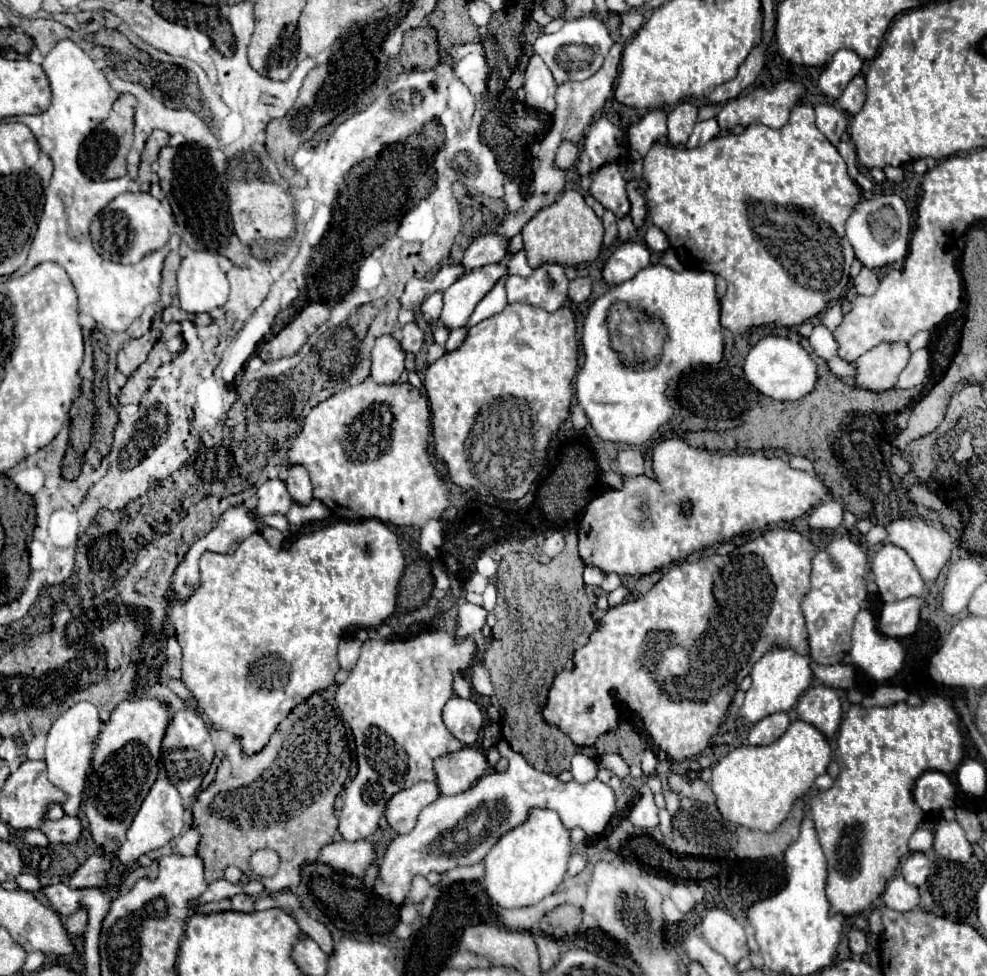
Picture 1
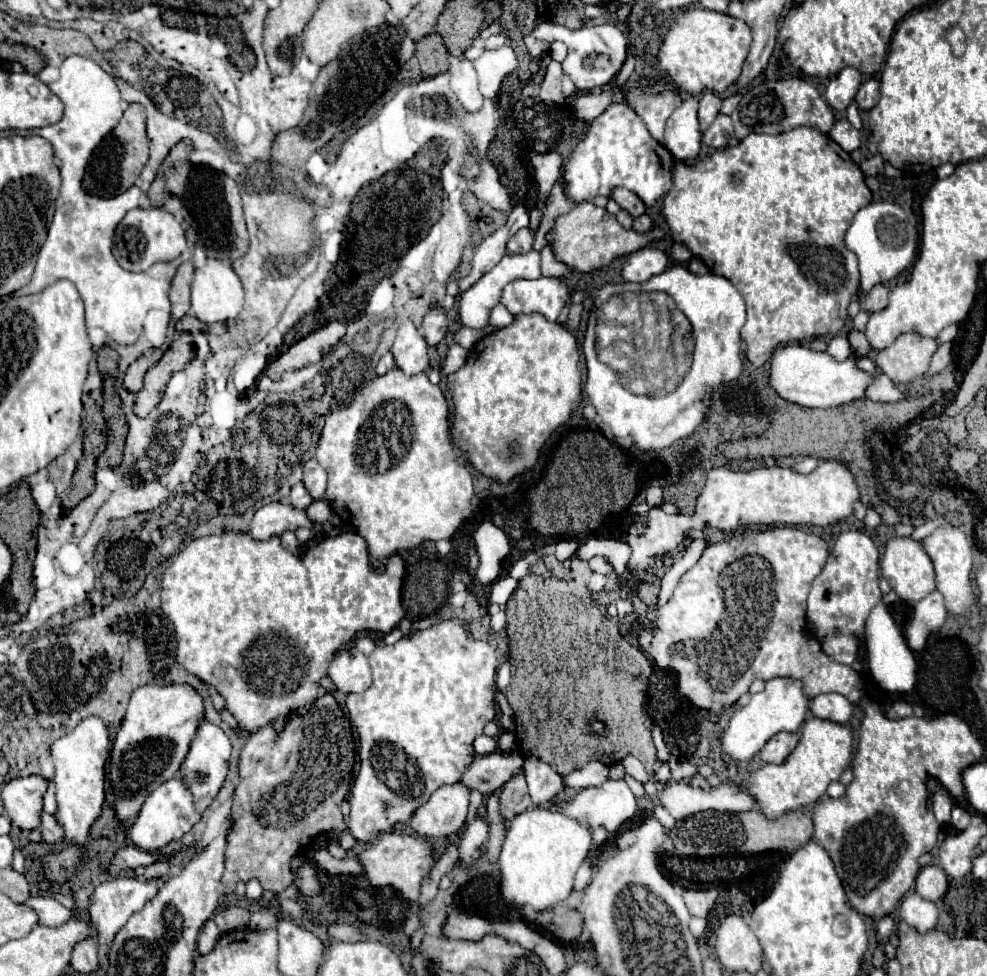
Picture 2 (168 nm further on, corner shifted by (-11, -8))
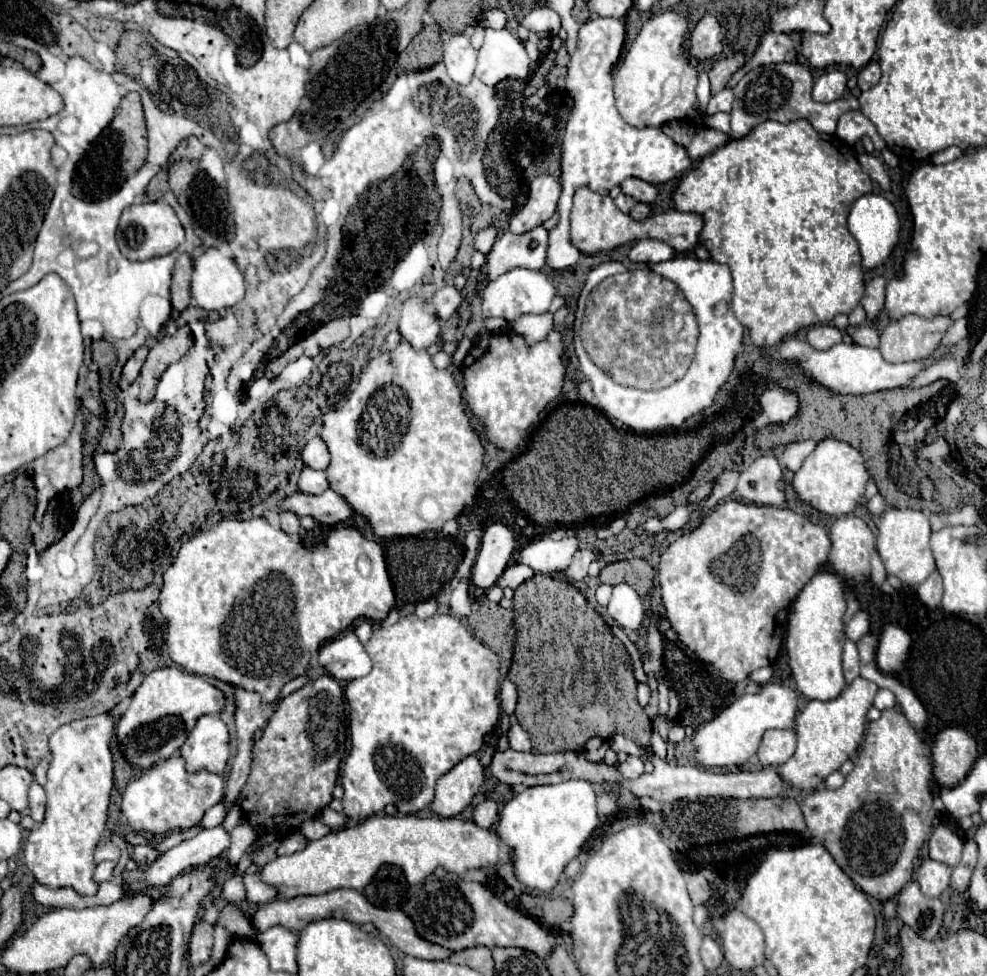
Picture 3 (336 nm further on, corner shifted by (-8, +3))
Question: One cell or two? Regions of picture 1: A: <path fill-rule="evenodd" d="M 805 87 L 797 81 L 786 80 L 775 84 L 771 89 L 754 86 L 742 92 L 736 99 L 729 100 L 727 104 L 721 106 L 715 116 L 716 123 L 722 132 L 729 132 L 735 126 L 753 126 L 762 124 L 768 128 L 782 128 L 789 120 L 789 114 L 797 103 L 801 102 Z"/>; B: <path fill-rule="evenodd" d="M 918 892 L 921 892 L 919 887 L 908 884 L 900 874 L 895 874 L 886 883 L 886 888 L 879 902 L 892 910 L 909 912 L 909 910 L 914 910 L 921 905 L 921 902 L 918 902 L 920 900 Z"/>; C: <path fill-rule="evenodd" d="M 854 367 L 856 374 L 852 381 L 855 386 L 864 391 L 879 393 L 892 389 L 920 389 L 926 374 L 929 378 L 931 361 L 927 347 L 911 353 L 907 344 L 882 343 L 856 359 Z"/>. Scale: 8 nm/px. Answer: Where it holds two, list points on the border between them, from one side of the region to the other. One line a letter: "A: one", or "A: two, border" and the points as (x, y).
A: one
B: one
C: two, border (911, 353), (907, 364), (897, 377), (895, 388)

